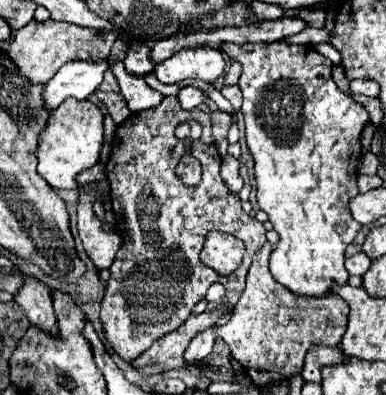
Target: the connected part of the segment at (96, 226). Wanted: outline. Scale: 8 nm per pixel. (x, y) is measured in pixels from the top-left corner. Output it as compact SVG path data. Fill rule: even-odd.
M88 187L86 191L78 193L77 228L82 240L86 255L92 259L92 263L98 269L110 269L116 251L122 245L122 237L116 233L110 233L94 215L92 205L98 195L102 195L104 189L100 187Z

